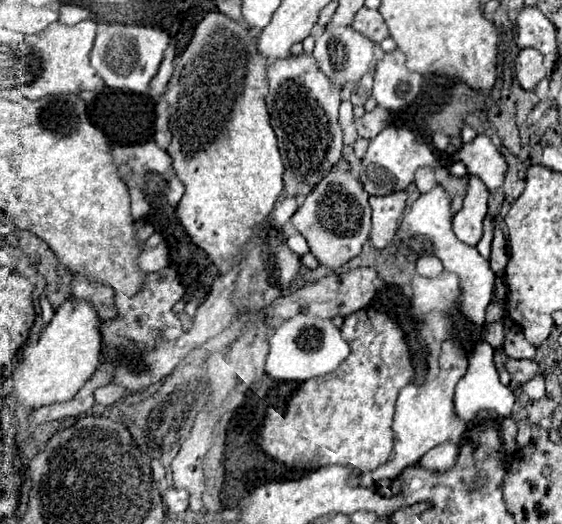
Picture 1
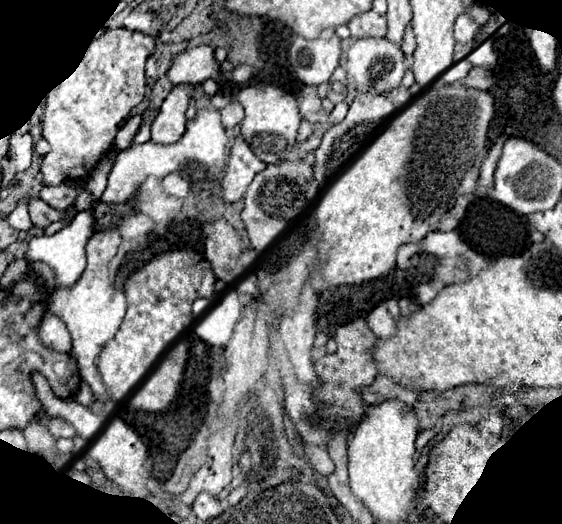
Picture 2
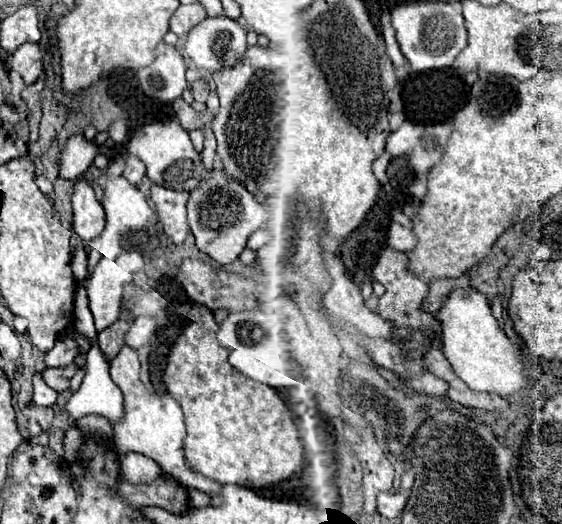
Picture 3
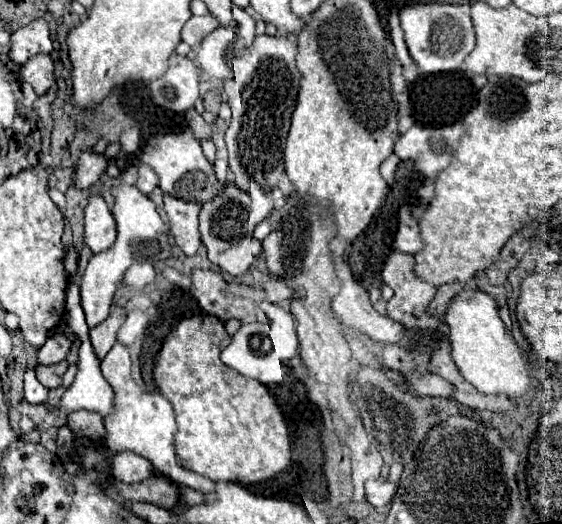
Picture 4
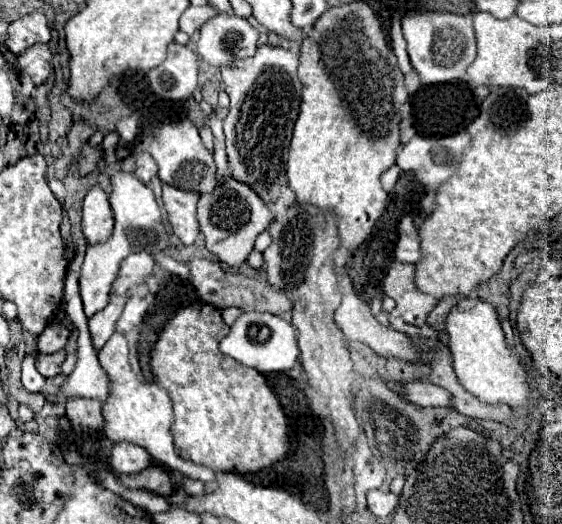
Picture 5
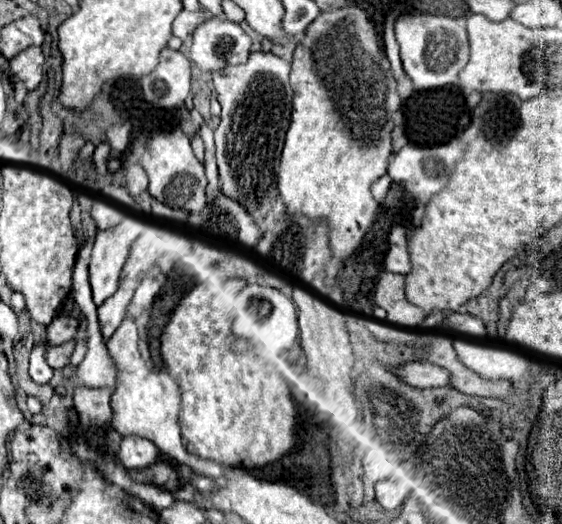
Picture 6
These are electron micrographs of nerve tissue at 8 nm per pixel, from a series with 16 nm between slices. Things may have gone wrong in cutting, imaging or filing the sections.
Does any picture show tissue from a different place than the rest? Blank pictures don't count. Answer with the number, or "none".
none

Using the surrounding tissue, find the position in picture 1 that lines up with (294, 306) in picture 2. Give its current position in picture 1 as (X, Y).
(232, 298)

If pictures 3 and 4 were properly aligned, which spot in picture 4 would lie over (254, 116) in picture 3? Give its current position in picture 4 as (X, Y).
(262, 105)

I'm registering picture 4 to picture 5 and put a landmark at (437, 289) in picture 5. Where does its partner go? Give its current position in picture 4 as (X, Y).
(435, 278)

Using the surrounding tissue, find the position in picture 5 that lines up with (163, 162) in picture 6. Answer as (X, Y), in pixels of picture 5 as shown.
(172, 150)

